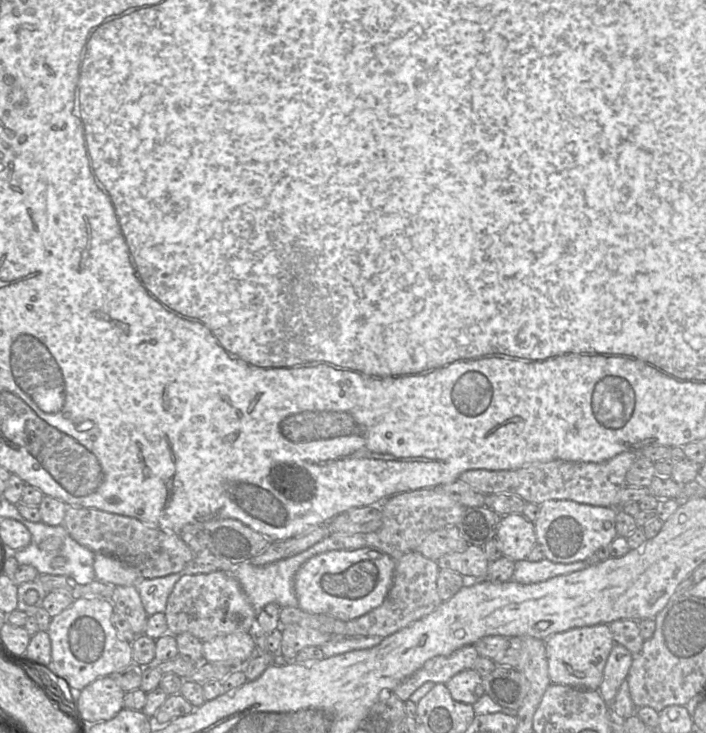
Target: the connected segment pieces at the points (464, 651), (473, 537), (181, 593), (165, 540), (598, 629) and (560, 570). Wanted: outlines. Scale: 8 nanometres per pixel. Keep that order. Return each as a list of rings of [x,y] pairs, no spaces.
[[[466,645],[450,655],[431,658],[413,675],[395,687],[392,693],[406,702],[426,682],[446,684],[459,672],[473,669],[479,656],[474,645]]]
[[[486,506],[466,507],[455,526],[469,546],[483,548],[496,537],[500,518]]]
[[[224,571],[182,575],[170,593],[163,613],[168,633],[176,636],[188,632],[202,642],[218,636],[249,632],[257,617],[238,580]]]
[[[67,506],[63,526],[80,545],[94,554],[114,557],[133,568],[139,579],[153,579],[181,572],[195,556],[177,533],[149,526],[138,519],[96,508]]]
[[[609,624],[572,628],[545,640],[548,674],[552,684],[575,689],[598,690],[603,671],[614,644]]]
[[[546,558],[530,562],[527,559],[516,561],[512,581],[520,584],[533,584],[546,581],[558,575],[570,574],[588,567],[584,561],[555,563]]]

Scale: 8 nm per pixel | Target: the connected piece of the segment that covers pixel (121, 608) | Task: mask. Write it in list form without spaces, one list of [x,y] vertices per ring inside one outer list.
[[[115,586],[110,601],[114,611],[125,616],[135,636],[143,634],[148,615],[135,586]]]

